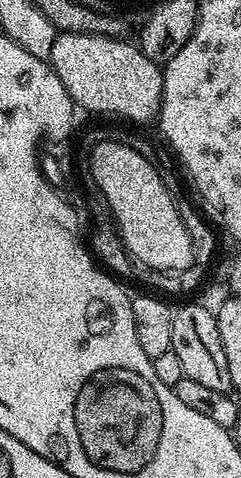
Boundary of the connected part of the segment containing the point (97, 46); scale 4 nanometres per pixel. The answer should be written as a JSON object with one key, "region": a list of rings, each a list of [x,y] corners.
{"region":[[[60,32],[53,44],[50,63],[54,74],[66,86],[73,105],[88,112],[113,112],[136,124],[155,121],[160,115],[164,93],[161,65],[146,58],[135,43],[127,44],[116,36],[97,36],[92,32]]]}

